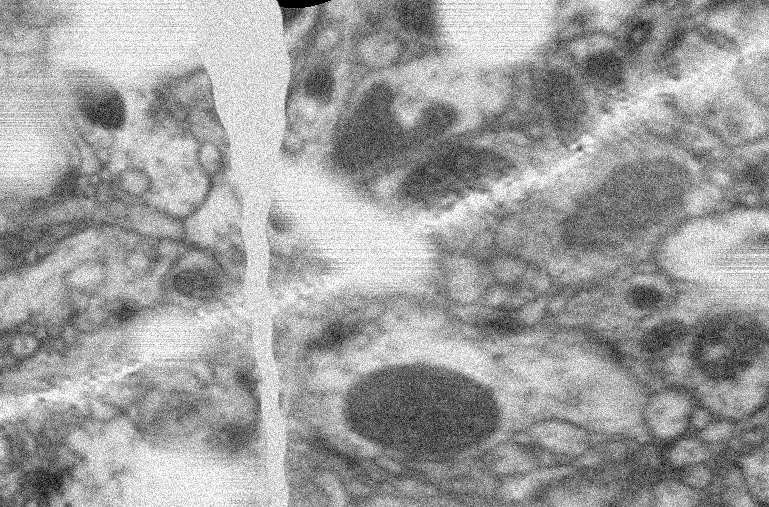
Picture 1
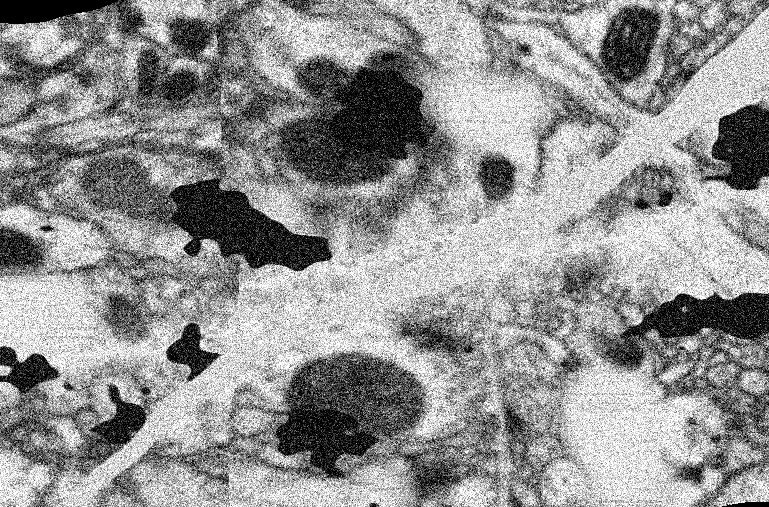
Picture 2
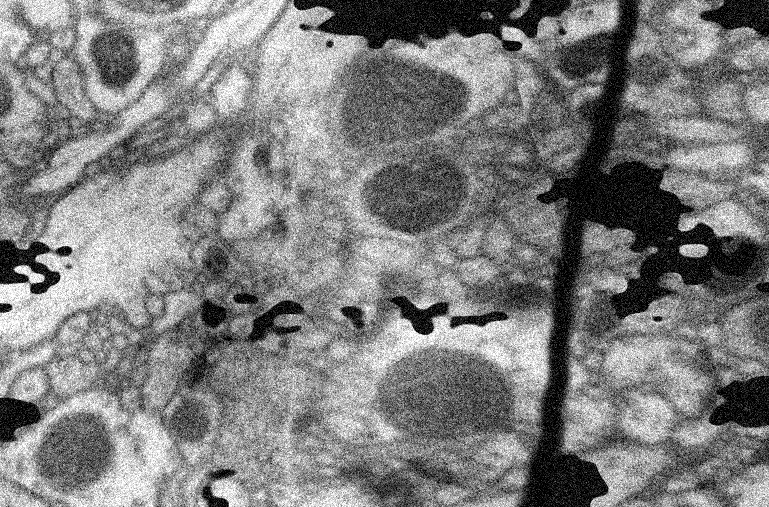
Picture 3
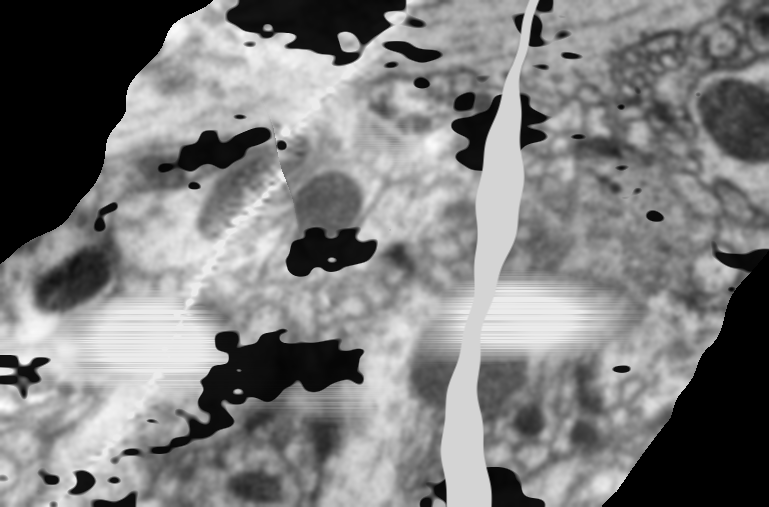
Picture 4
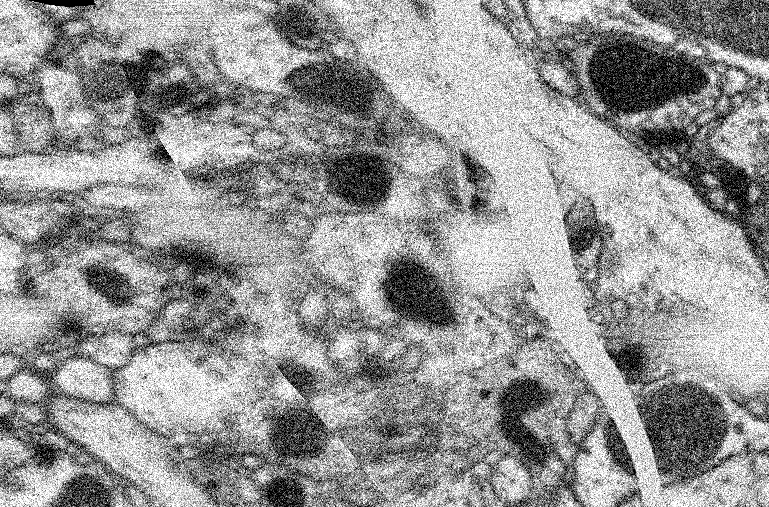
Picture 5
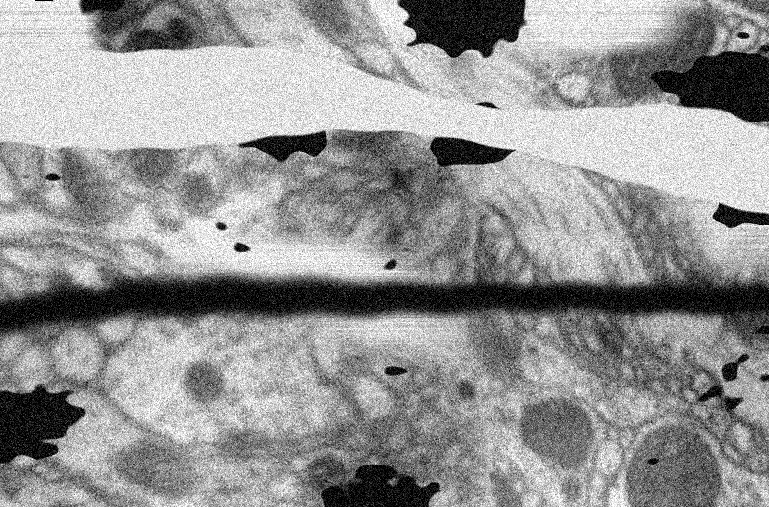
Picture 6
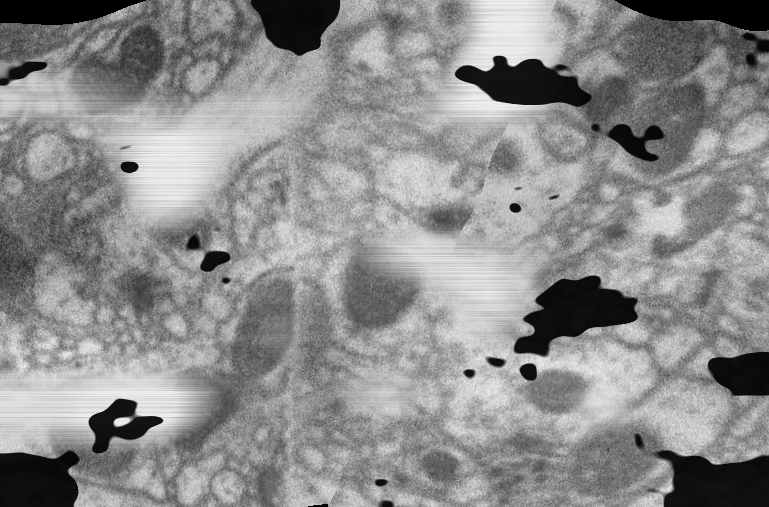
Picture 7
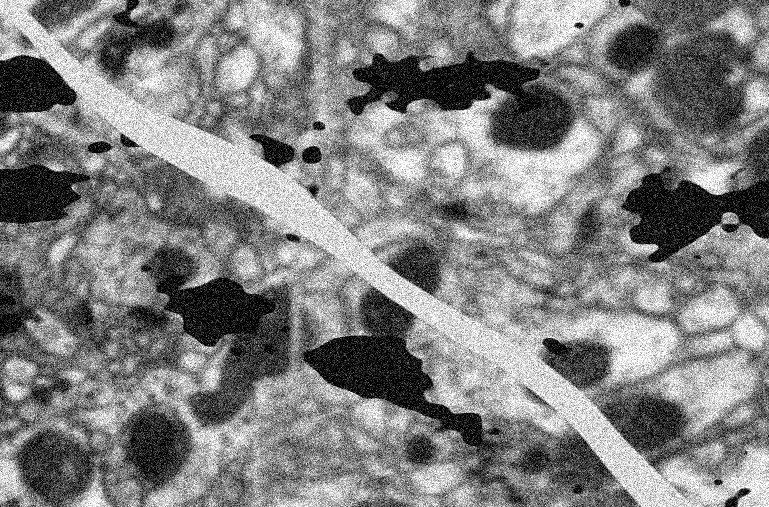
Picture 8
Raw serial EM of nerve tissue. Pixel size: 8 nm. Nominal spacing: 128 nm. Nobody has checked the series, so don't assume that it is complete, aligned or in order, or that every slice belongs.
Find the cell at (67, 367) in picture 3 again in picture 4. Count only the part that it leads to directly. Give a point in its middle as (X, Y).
(671, 90)

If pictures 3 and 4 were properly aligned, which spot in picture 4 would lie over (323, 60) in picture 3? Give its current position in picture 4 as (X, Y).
(276, 88)

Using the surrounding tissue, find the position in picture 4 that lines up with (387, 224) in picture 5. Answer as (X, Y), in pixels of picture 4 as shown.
(374, 210)

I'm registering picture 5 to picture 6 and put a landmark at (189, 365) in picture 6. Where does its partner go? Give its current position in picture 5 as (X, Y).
(186, 381)

